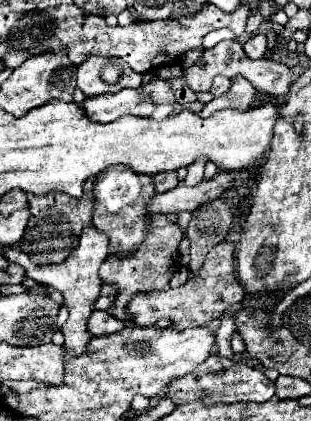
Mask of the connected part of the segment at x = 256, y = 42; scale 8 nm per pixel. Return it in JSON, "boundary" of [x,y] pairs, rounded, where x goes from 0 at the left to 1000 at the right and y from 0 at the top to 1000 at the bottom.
{"boundary":[[[846,78],[814,83],[807,93],[794,93],[781,102],[781,116],[807,140],[839,140],[852,131],[852,121],[859,121],[859,83],[846,83]]]}

